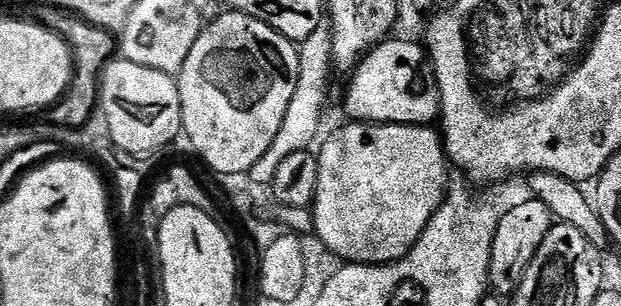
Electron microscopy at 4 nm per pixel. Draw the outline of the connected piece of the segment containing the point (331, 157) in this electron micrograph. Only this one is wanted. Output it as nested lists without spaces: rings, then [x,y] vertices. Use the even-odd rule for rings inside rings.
[[[355,121],[345,122],[345,127],[340,127],[324,143],[324,148],[318,151],[320,164],[318,165],[318,189],[316,190],[316,202],[312,204],[310,210],[315,223],[315,236],[320,238],[345,264],[366,263],[369,265],[391,265],[396,263],[422,237],[430,217],[438,213],[442,205],[444,196],[448,193],[450,182],[450,164],[448,157],[444,153],[444,145],[439,134],[432,132],[431,126],[427,127],[407,127],[397,123],[358,123]]]

